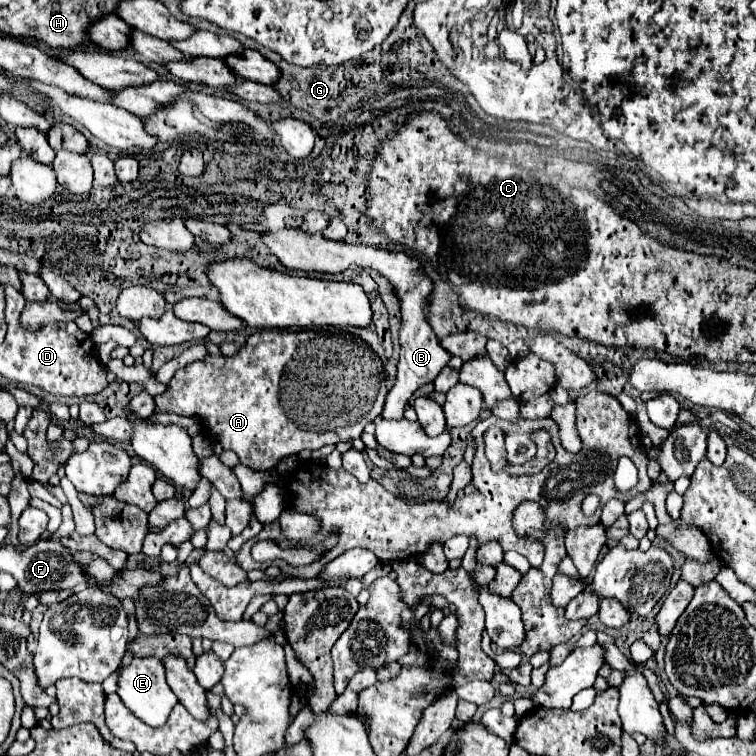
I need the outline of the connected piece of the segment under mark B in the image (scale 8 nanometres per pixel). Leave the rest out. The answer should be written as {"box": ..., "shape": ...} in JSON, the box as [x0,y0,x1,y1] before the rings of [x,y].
{"box":[263,229,451,419],"shape":[[[281,229],[275,233],[265,233],[263,241],[265,241],[265,245],[269,245],[269,249],[277,255],[277,259],[287,269],[317,271],[317,273],[339,273],[339,271],[347,271],[349,267],[373,269],[391,283],[391,287],[401,303],[401,329],[399,329],[401,357],[397,363],[397,383],[387,393],[381,417],[383,419],[401,419],[409,397],[421,385],[431,383],[439,375],[439,371],[447,365],[447,361],[451,359],[451,355],[439,345],[439,339],[433,333],[433,327],[429,325],[429,293],[433,293],[433,281],[427,275],[427,271],[423,269],[423,265],[419,263],[419,259],[409,257],[401,251],[337,243],[337,241],[325,239],[321,233],[307,235],[297,229]]]}

